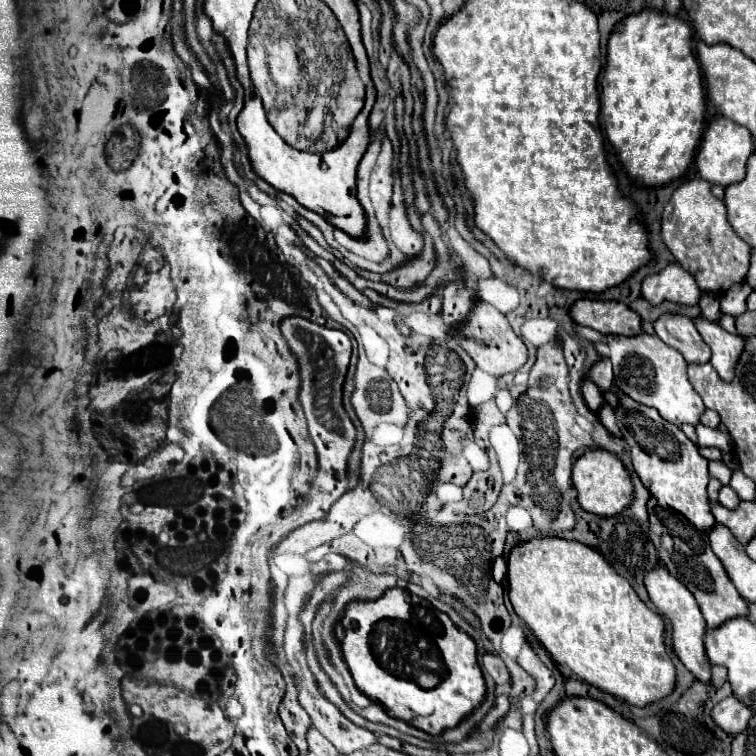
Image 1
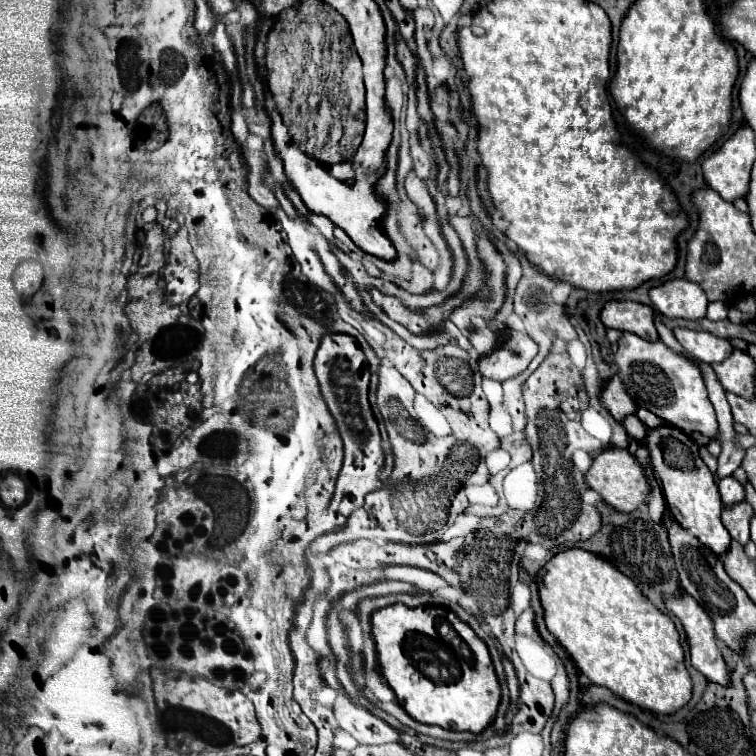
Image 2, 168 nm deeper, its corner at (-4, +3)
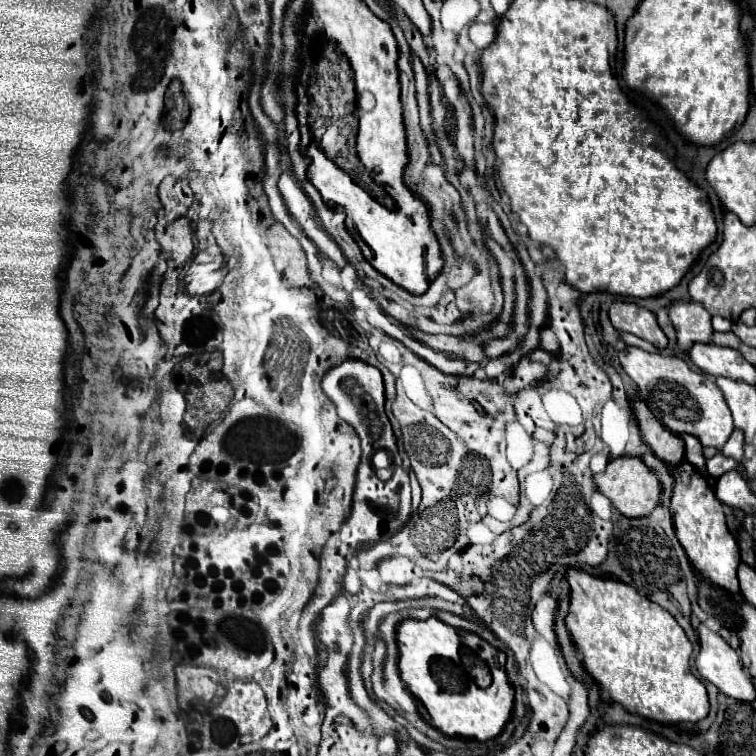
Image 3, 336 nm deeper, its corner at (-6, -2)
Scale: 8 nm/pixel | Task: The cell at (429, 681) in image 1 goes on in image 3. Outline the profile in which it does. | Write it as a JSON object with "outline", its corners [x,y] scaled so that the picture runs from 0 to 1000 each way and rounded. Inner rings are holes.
{"outline":[[[538,817],[522,831],[525,860],[528,860],[528,892],[536,902],[538,913],[554,926],[554,931],[565,939],[565,952],[581,968],[597,976],[628,976],[642,981],[663,971],[665,960],[676,950],[679,939],[679,910],[668,892],[668,865],[655,860],[647,849],[610,831],[599,831],[581,817],[549,820]]]}

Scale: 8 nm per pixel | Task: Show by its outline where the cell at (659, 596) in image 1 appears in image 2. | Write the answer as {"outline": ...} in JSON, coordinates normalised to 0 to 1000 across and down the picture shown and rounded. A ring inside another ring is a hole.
{"outline":[[[898,782],[893,790],[880,790],[880,798],[882,798],[882,806],[890,808],[903,829],[906,829],[906,837],[909,837],[909,845],[911,845],[911,856],[914,856],[914,877],[922,888],[927,888],[938,901],[946,901],[951,906],[964,906],[964,882],[959,880],[959,872],[948,856],[948,843],[946,843],[946,835],[943,835],[943,821],[940,816],[933,811],[933,806],[927,806],[927,800],[922,800],[922,795],[917,795],[917,790],[911,790],[909,784]]]}

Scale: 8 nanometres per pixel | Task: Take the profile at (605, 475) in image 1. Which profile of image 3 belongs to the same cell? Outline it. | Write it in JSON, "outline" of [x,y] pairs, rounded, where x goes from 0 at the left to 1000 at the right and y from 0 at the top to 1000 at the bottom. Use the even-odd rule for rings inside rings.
{"outline":[[[821,603],[821,606],[811,606],[800,624],[795,627],[787,627],[784,630],[787,640],[790,640],[790,648],[795,653],[800,653],[808,667],[829,685],[851,685],[851,683],[858,683],[861,675],[872,667],[872,656],[874,656],[874,643],[872,643],[872,635],[866,632],[866,624],[858,622],[851,608],[845,606],[837,606],[837,603]]]}

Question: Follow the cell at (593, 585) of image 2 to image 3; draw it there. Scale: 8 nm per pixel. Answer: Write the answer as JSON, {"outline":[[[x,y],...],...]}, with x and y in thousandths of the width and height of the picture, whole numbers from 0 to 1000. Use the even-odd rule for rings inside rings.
{"outline":[[[753,751],[747,757],[747,770],[753,772],[753,810],[747,815],[747,828],[761,857],[771,868],[774,886],[790,899],[795,913],[808,921],[808,926],[827,934],[835,944],[845,944],[874,958],[925,955],[935,947],[935,913],[914,892],[911,884],[914,852],[903,831],[882,807],[851,791],[837,775],[821,767],[782,762],[779,757],[766,751]]]}

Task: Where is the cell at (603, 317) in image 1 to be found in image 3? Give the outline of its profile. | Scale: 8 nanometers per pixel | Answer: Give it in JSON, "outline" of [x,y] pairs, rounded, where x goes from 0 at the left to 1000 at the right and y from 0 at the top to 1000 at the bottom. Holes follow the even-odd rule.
{"outline":[[[811,399],[806,407],[806,421],[816,439],[840,442],[861,452],[872,463],[882,460],[882,444],[872,434],[866,415],[858,413],[856,407],[835,399]]]}

